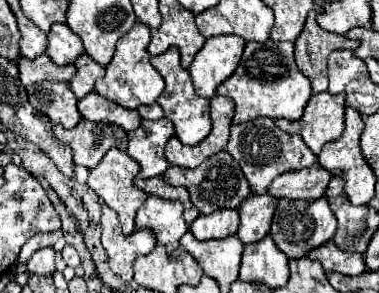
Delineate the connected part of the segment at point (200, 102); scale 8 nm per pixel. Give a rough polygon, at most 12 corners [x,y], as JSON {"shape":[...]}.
{"shape":[[178,50],[154,56],[158,96],[176,136],[196,146],[210,134],[210,100],[194,92]]}

